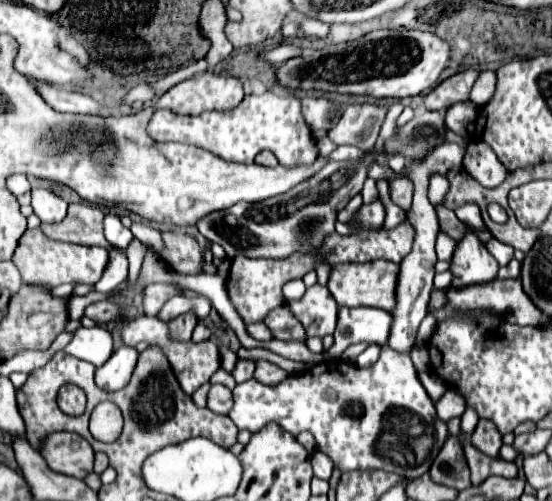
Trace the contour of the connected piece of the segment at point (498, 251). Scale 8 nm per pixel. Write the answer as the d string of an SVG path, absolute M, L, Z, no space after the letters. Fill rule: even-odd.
M494 237L486 243L486 247L488 247L488 251L496 257L496 261L498 261L500 265L506 265L506 263L514 257L514 247L504 245L504 243L500 243L500 241L494 239Z

